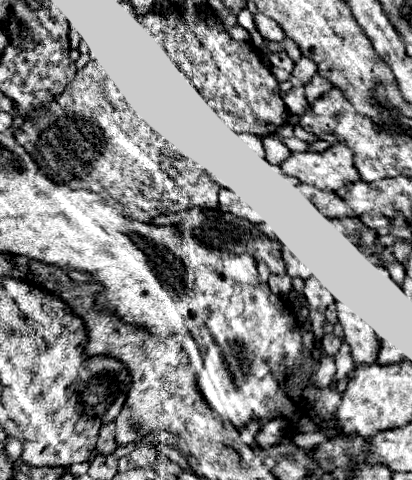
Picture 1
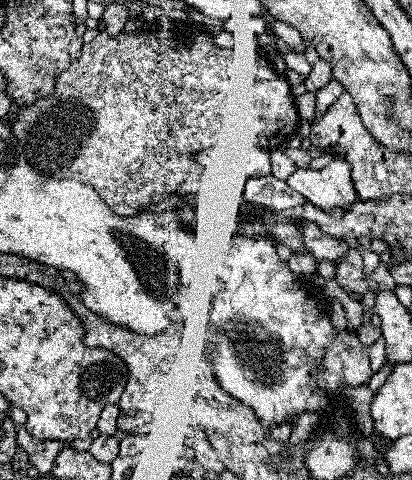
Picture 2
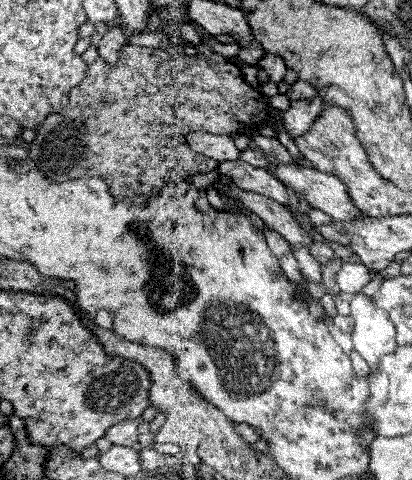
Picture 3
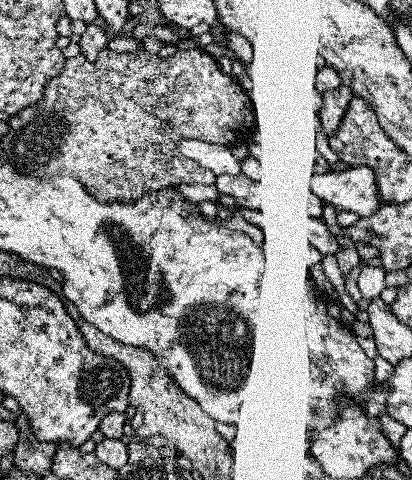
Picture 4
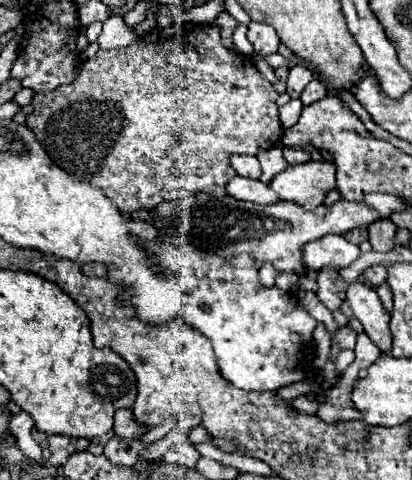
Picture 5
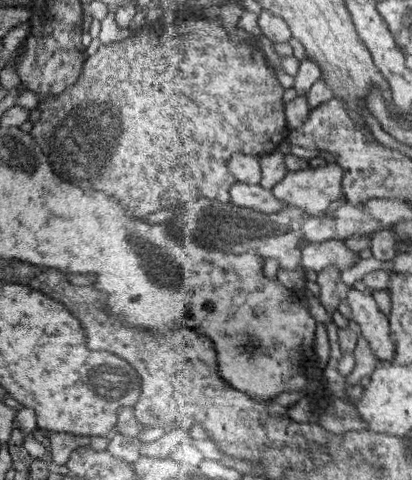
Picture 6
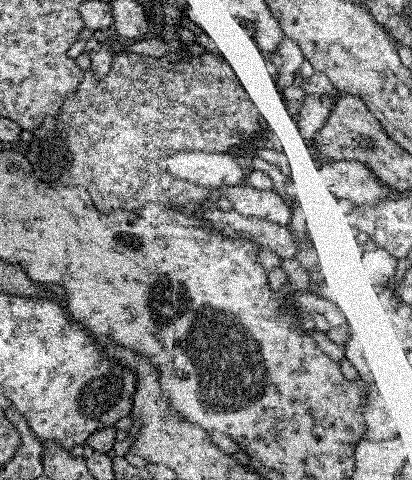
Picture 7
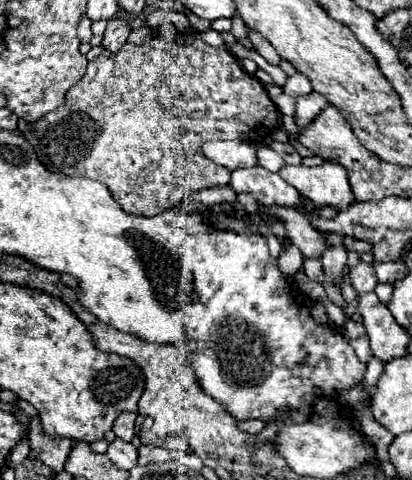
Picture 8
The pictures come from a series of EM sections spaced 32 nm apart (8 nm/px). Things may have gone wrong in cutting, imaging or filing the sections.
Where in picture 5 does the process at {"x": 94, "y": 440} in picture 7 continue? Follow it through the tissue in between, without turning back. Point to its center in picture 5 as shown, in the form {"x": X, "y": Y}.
{"x": 124, "y": 424}

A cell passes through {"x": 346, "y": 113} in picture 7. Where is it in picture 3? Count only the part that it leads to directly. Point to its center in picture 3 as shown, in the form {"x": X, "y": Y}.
{"x": 336, "y": 152}

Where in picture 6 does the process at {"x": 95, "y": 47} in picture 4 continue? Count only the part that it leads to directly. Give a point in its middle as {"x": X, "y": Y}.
{"x": 124, "y": 15}

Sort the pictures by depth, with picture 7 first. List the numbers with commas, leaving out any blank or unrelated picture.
7, 3, 4, 8, 2, 1, 6, 5

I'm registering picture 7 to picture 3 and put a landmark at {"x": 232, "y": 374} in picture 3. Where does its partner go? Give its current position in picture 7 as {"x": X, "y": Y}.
{"x": 215, "y": 384}

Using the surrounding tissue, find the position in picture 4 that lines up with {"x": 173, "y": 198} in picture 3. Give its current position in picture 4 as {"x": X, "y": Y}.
{"x": 155, "y": 203}

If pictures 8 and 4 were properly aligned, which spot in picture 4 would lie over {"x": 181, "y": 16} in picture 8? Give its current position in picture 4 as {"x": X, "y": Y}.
{"x": 164, "y": 27}

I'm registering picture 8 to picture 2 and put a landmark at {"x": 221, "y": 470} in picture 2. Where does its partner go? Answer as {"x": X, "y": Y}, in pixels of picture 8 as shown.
{"x": 199, "y": 465}

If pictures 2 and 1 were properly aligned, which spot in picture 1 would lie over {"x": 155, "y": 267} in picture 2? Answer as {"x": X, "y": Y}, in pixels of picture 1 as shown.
{"x": 175, "y": 272}

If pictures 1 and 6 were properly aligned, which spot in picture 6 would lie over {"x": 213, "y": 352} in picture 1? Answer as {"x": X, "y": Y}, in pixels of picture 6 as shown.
{"x": 221, "y": 342}

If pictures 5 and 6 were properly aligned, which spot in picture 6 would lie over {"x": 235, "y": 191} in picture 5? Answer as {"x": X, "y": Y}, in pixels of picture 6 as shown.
{"x": 236, "y": 195}

